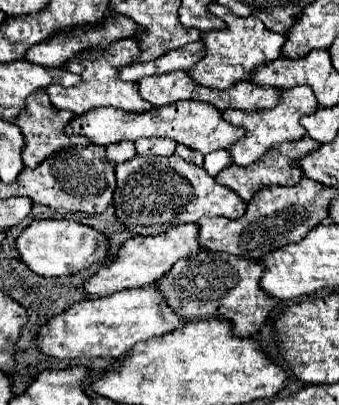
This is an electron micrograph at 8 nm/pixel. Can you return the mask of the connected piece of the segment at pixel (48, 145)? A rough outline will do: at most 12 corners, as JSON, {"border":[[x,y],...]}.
{"border":[[44,89],[26,99],[16,125],[24,135],[24,167],[86,143],[64,127],[74,113],[50,105]]}

